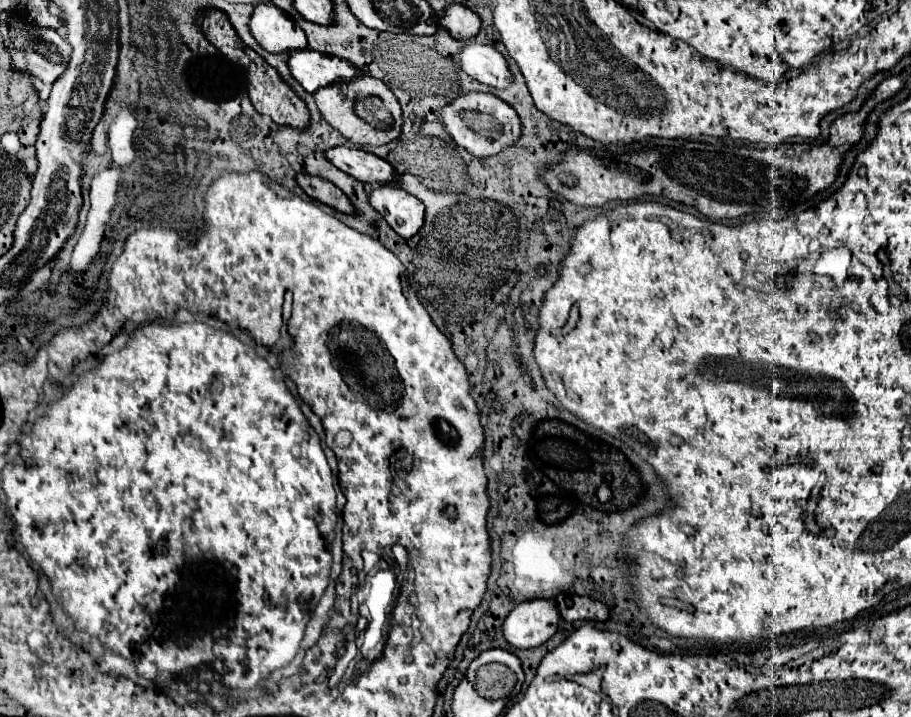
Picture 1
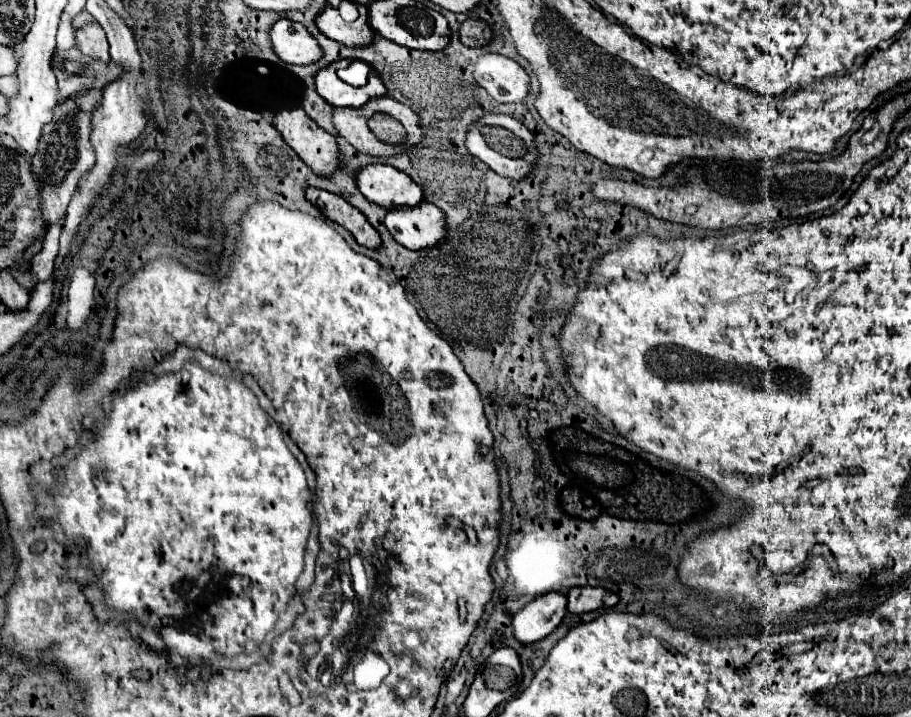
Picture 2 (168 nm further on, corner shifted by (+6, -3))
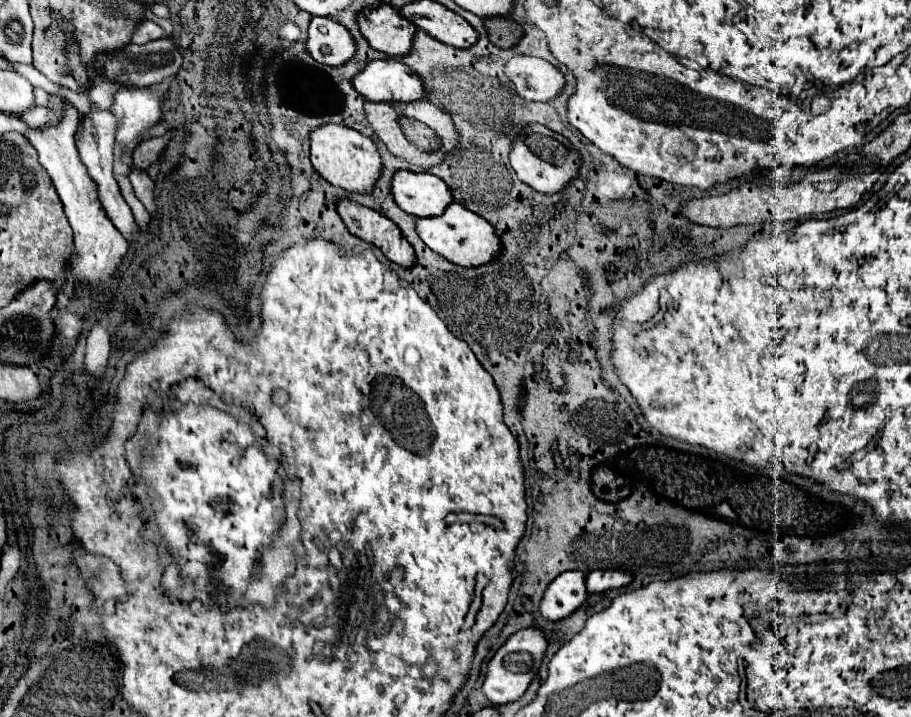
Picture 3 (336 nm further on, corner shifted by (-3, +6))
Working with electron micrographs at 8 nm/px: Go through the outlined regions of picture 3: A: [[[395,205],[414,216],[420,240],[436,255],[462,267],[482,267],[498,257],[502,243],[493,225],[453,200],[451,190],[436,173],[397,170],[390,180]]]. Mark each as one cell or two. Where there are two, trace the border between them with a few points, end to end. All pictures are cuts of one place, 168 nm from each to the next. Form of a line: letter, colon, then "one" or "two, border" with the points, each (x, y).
A: two, border (453, 202), (439, 215), (414, 217)

